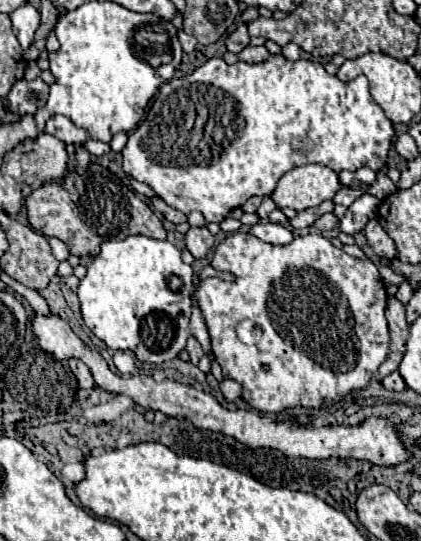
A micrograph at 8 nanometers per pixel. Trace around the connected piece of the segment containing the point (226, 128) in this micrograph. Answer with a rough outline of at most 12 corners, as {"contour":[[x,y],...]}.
{"contour":[[213,57],[159,89],[123,171],[221,223],[281,175],[385,167],[365,75]]}

